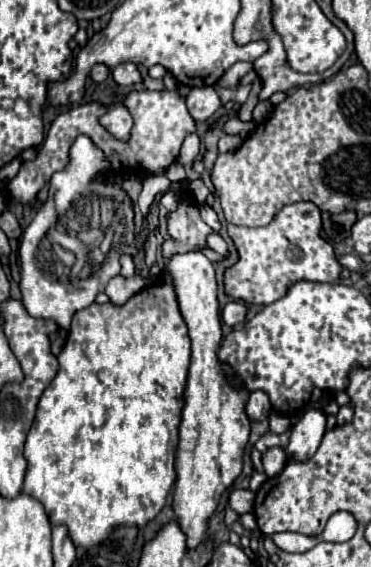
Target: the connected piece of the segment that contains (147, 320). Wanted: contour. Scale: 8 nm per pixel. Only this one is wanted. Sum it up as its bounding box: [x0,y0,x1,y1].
[24,194,214,548]

